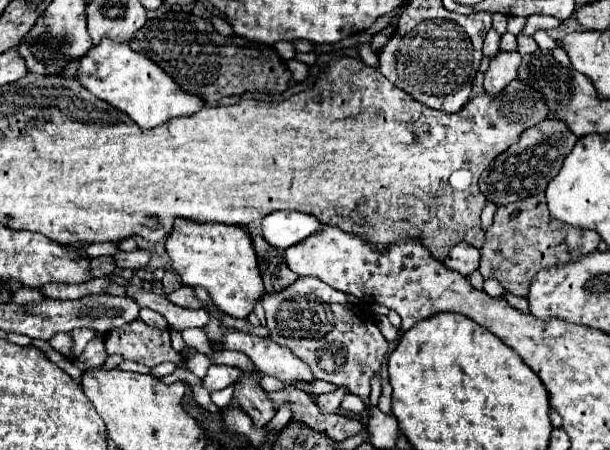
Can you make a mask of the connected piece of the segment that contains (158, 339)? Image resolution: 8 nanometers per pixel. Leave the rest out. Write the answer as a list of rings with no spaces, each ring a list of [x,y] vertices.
[[[140,318],[122,328],[112,328],[104,342],[108,354],[120,354],[128,360],[142,362],[148,368],[154,368],[160,362],[174,362],[180,366],[180,354],[170,346],[170,330],[150,328]]]

